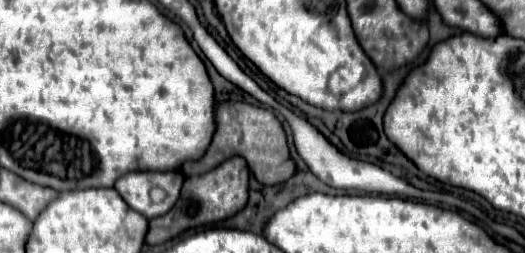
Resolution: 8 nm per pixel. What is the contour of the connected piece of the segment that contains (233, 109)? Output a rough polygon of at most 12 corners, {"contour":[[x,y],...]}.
{"contour":[[216,106],[218,130],[204,158],[182,174],[206,174],[234,154],[256,180],[296,174],[286,132],[270,110]]}

